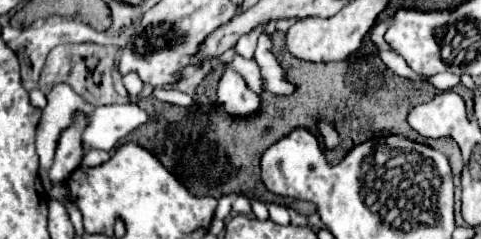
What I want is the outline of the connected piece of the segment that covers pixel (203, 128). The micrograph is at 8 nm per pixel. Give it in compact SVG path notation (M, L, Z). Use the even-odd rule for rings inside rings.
M275 31L271 35L273 39L273 55L279 61L279 65L285 69L285 75L289 83L295 85L295 93L291 95L273 95L265 85L259 95L261 107L251 117L241 117L241 133L237 127L237 143L233 141L233 127L231 123L237 123L233 117L221 117L215 113L223 113L217 105L215 87L221 77L221 71L225 69L225 63L217 63L217 67L203 79L203 85L197 87L195 103L191 107L177 107L171 103L161 103L155 97L143 97L137 101L141 107L151 115L151 121L137 127L137 131L129 133L127 141L135 141L147 151L151 151L193 195L211 195L219 199L219 195L229 193L241 193L251 199L259 201L273 201L285 207L295 209L297 213L309 215L317 211L311 203L301 203L289 197L281 197L275 193L269 193L267 187L261 181L259 175L259 161L265 149L269 149L273 143L277 143L281 137L291 133L297 127L305 127L315 131L315 117L325 115L341 133L343 143L339 149L331 153L329 165L339 163L353 147L385 135L401 135L417 143L425 143L437 151L441 151L453 169L453 175L459 175L463 169L461 151L455 141L445 139L423 139L417 131L413 131L407 123L407 113L437 95L437 89L429 83L413 83L409 79L403 79L395 75L379 57L357 57L347 59L341 63L305 63L303 59L297 59L295 55L289 55L285 47L285 33ZM223 129L223 143L221 143L221 155L219 155L219 133Z

